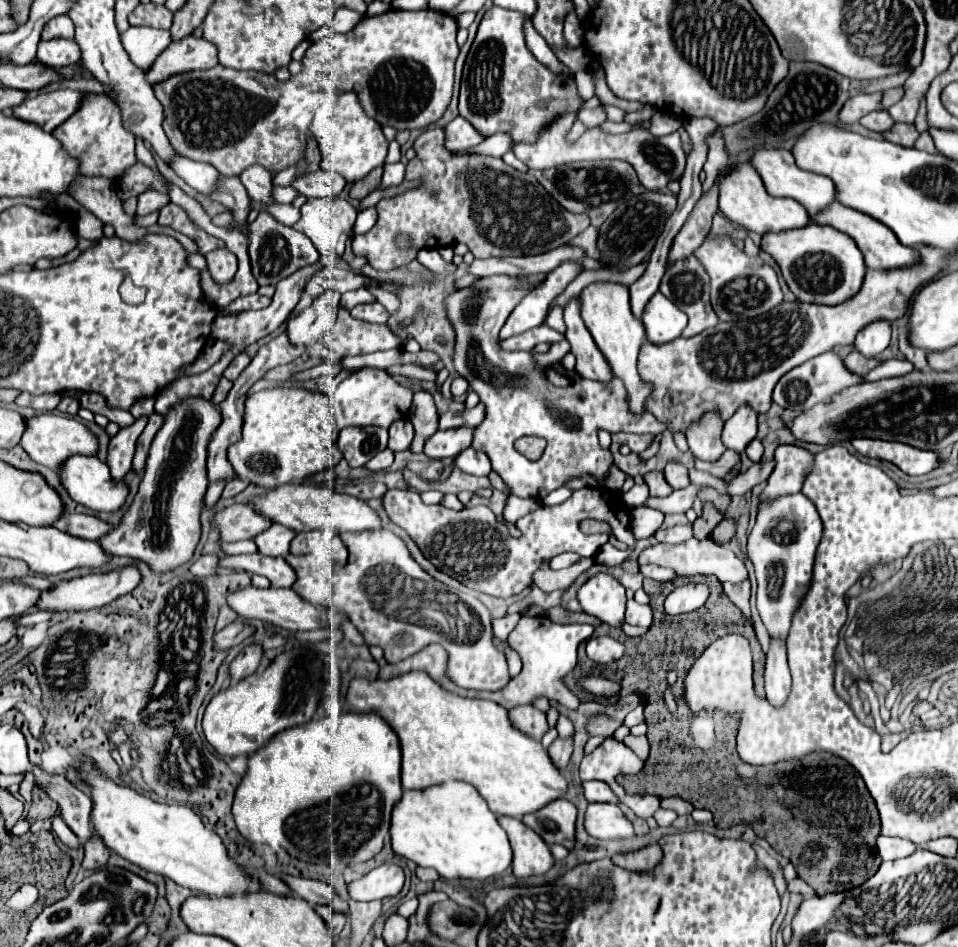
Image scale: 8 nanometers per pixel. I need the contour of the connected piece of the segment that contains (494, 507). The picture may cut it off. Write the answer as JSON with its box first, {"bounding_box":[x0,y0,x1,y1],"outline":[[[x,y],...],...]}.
{"bounding_box":[490,490,507,517],"outline":[[[498,490],[493,491],[490,498],[490,508],[497,517],[502,516],[506,498],[507,496],[504,493]]]}

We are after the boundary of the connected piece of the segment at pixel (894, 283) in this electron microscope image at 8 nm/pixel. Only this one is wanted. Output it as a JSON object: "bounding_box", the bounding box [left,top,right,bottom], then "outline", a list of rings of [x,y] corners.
{"bounding_box":[638,246,938,434],"outline":[[[920,246],[918,252],[922,254],[922,264],[916,268],[902,268],[902,270],[890,270],[890,272],[878,272],[868,270],[862,290],[838,306],[818,306],[818,304],[802,304],[802,302],[782,302],[778,308],[754,318],[754,324],[742,324],[742,322],[720,322],[716,328],[710,328],[694,338],[678,338],[670,344],[650,344],[644,342],[640,356],[638,356],[638,372],[644,380],[654,384],[654,392],[646,402],[646,408],[650,414],[654,414],[660,422],[668,426],[672,434],[686,432],[692,422],[698,422],[706,412],[718,412],[720,418],[726,422],[740,406],[750,406],[754,412],[764,414],[770,410],[772,404],[772,388],[782,378],[782,374],[790,372],[792,368],[800,366],[802,362],[830,352],[834,346],[852,346],[858,330],[862,330],[866,324],[878,322],[878,320],[896,320],[900,318],[912,294],[918,290],[918,286],[938,274],[938,250],[930,246]]]}

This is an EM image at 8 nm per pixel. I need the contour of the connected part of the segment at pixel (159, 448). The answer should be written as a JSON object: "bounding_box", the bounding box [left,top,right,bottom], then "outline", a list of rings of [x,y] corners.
{"bounding_box":[100,400,222,572],"outline":[[[186,400],[182,408],[174,408],[174,412],[166,416],[164,426],[158,430],[150,446],[144,480],[140,484],[140,490],[130,510],[122,518],[120,526],[116,526],[108,536],[100,538],[100,544],[108,554],[140,560],[148,564],[152,572],[170,572],[180,564],[186,564],[194,556],[194,550],[200,540],[200,512],[202,512],[204,494],[208,488],[206,444],[210,442],[210,436],[218,430],[220,422],[222,422],[220,410],[212,400]]]}

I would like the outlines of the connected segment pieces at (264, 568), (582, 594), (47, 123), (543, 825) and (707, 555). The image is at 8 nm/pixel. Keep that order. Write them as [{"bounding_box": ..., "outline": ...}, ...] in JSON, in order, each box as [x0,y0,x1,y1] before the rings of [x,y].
[{"bounding_box":[220,552,296,588],"outline":[[[260,552],[248,556],[226,556],[220,560],[220,566],[266,576],[272,582],[272,588],[290,588],[296,582],[296,572],[284,556],[262,556]]]},{"bounding_box":[578,574,626,628],"outline":[[[608,574],[590,578],[580,590],[578,600],[586,614],[596,616],[610,628],[622,628],[626,612],[626,590]]]},{"bounding_box":[12,90,82,132],"outline":[[[54,90],[38,94],[20,106],[12,108],[12,116],[18,120],[34,122],[44,132],[52,132],[58,124],[70,118],[80,106],[82,92],[76,90]]]},{"bounding_box":[524,800,578,850],"outline":[[[554,800],[536,814],[526,814],[524,824],[530,826],[546,844],[562,844],[568,850],[576,842],[578,810],[568,800]]]},{"bounding_box":[638,538,748,582],"outline":[[[690,538],[686,542],[680,542],[680,544],[654,544],[646,550],[640,552],[640,558],[638,558],[640,564],[660,564],[660,566],[670,566],[674,568],[676,572],[680,572],[682,576],[698,576],[698,574],[714,574],[718,576],[720,582],[742,582],[748,578],[748,572],[746,572],[746,566],[740,558],[734,556],[732,550],[712,542],[712,540],[698,540],[698,538]]]}]

